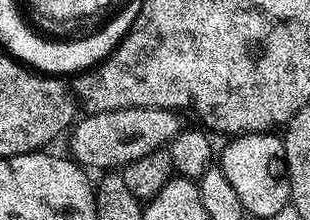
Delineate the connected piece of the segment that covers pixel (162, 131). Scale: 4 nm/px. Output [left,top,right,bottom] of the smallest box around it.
[69,108,185,170]

